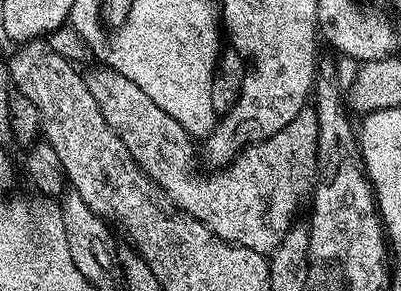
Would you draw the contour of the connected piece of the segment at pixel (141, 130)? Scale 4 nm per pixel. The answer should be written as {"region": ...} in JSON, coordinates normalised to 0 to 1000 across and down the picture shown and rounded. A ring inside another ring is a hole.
{"region":[[[249,220],[239,241],[214,244],[214,251],[207,254],[207,271],[222,302],[222,316],[232,316],[232,344],[242,344],[242,371],[252,371],[252,399],[262,399],[262,426],[267,436],[297,471],[302,495],[312,495],[322,536],[332,536],[332,550],[354,577],[362,591],[362,605],[372,605],[372,619],[382,619],[399,639],[399,646],[414,660],[416,677],[424,680],[439,708],[446,708],[461,729],[471,729],[491,756],[501,756],[501,770],[519,777],[534,804],[551,811],[564,832],[579,832],[581,838],[608,845],[611,852],[631,852],[631,866],[658,880],[673,876],[678,859],[696,849],[696,828],[713,811],[718,790],[726,787],[731,766],[738,759],[736,732],[743,729],[746,704],[756,694],[756,677],[761,677],[758,694],[768,677],[771,656],[781,639],[781,615],[791,598],[791,533],[796,526],[796,498],[791,495],[793,405],[786,395],[783,375],[758,371],[728,419],[711,426],[711,440],[701,440],[701,454],[671,467],[658,488],[636,488],[626,502],[611,502],[606,519],[596,526],[579,557],[566,560],[561,577],[546,577],[526,591],[536,598],[506,598],[499,612],[486,612],[486,529],[491,543],[489,491],[481,485],[476,464],[461,454],[461,440],[451,440],[451,426],[441,426],[441,412],[431,412],[431,399],[421,399],[421,385],[411,385],[411,371],[392,371],[392,357],[382,357],[382,344],[372,344],[372,330],[362,330],[362,316],[352,316],[352,302],[342,302],[342,289],[332,289],[332,275],[302,261],[302,247],[274,237],[264,223]]]}

